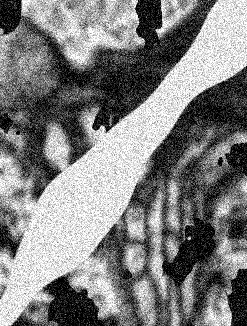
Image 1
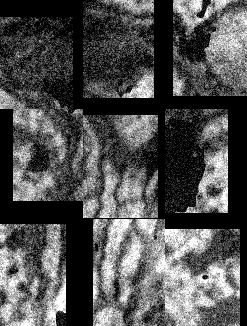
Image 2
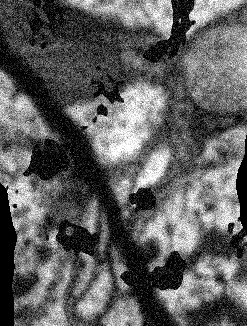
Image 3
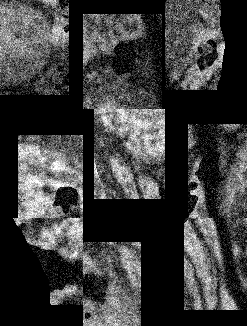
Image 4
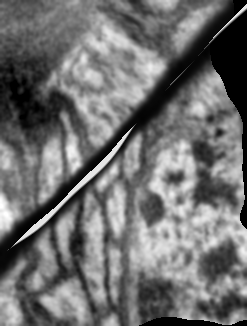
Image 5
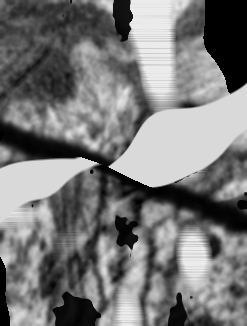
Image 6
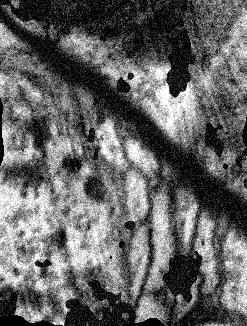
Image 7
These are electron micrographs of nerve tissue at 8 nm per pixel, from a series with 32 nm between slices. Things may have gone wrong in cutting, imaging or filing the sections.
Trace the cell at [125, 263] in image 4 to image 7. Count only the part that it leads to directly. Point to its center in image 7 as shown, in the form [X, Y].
[135, 189]

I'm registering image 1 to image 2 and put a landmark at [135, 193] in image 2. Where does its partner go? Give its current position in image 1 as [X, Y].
[133, 237]

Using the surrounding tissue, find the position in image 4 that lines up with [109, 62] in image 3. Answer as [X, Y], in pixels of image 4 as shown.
[135, 87]

